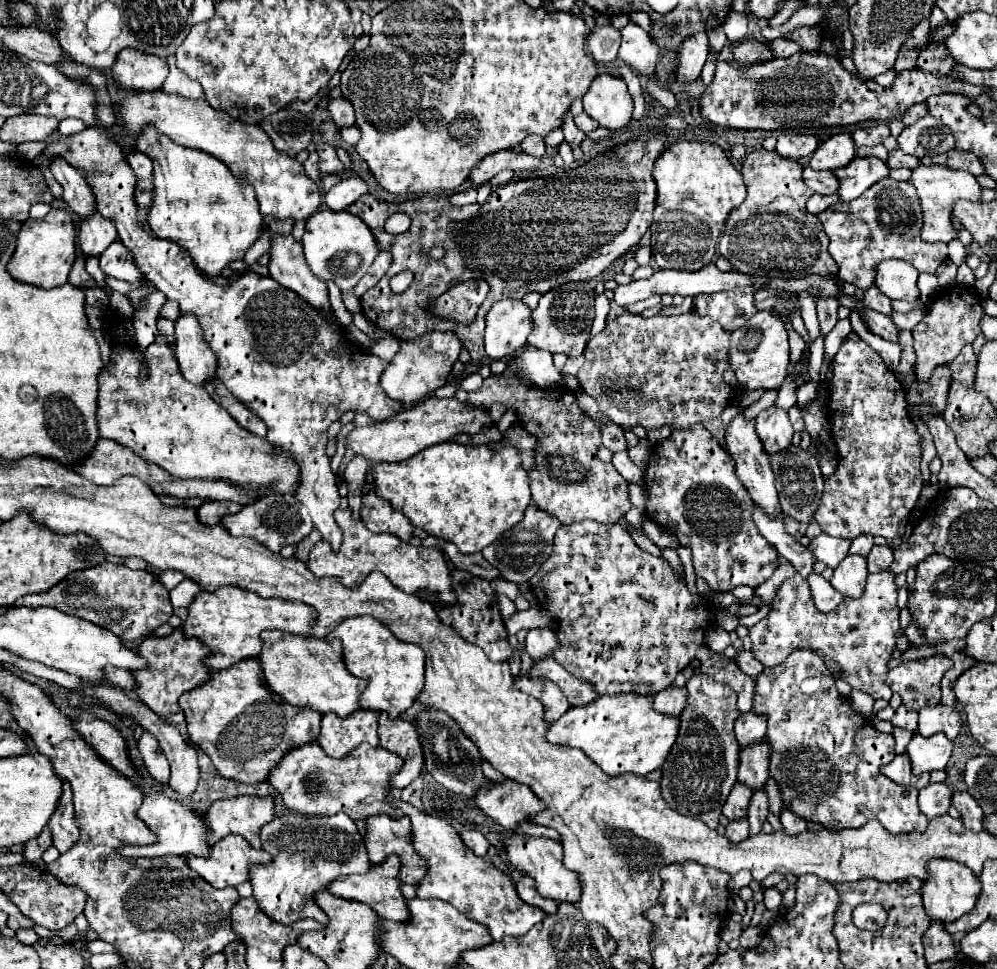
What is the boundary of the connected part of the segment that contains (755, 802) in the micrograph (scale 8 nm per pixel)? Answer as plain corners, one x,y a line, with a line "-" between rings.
755,791
749,803
749,833
759,833
761,825
767,821
767,793
765,791

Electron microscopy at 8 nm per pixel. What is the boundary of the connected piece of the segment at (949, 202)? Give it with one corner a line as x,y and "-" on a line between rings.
919,165
917,169
913,169
913,175
909,179
911,185
915,185
921,205
923,205
923,241
929,243
949,243
953,239
959,239
957,229
951,223
953,217
953,203
959,199
967,199
967,201
979,201
981,199
981,185
977,183
977,179
971,173
963,173
951,167
943,167
943,165

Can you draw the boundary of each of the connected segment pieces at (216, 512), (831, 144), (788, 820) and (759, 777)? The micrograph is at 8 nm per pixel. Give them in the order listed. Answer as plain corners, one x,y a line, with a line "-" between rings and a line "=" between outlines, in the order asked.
205,501
199,509
197,509
197,515
199,515
199,521
203,521
203,525
217,525
221,521
223,515
227,513
237,513
241,511
243,507
237,503
231,503
231,511
227,511
227,503
221,503
221,501
=
839,133
827,139
823,145
817,147
817,151
811,155
809,167
819,169
839,169
849,165
855,159
855,143
851,141
849,133
=
783,809
783,811
781,811
781,817
779,817
779,819
781,819
781,823
783,823
785,831
787,831
787,833
791,833
791,835
799,835
799,833
803,833
803,831
819,831
819,829
823,829
823,825
809,823
809,821
805,821
805,819
797,817
795,813
787,811
787,809
=
767,741
741,749
741,765
737,781
741,785
747,785
749,789
765,789
769,779
769,769
767,769
769,753
771,747
767,745

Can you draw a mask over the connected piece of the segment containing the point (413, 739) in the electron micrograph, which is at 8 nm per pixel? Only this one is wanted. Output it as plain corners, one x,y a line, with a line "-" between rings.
387,713
379,715
379,739
381,747
403,757
405,767
395,775
395,785
391,789
405,789
423,767
423,751
419,745
419,735
413,723
405,719
389,719

